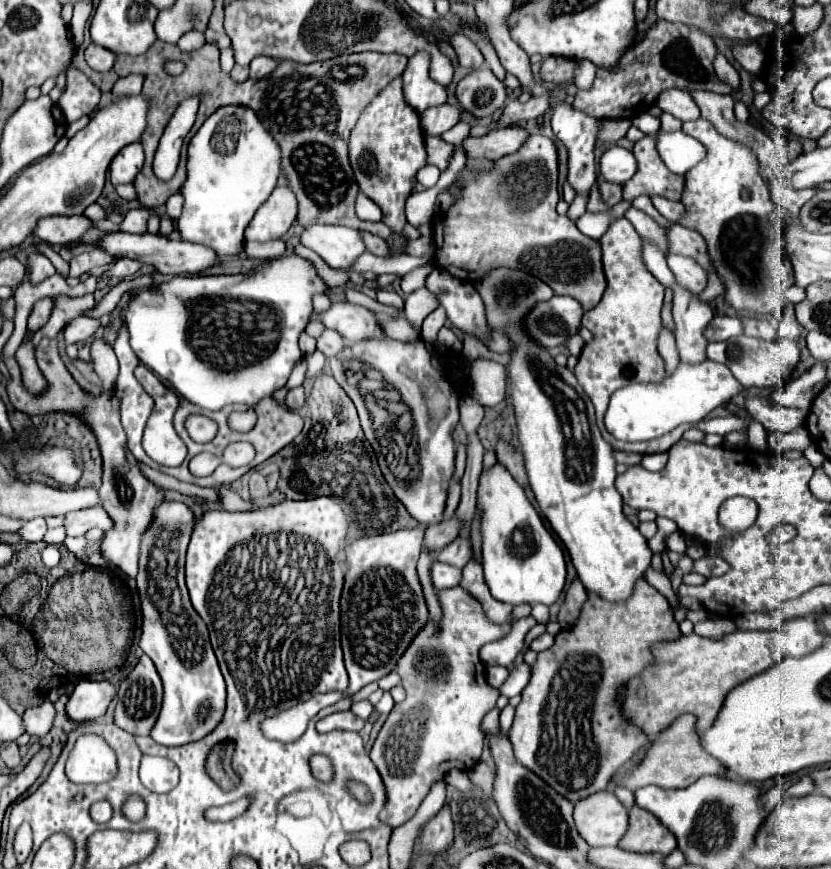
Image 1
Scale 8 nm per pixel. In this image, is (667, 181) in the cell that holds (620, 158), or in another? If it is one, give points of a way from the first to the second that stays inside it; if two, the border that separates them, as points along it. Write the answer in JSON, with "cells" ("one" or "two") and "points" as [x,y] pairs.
{"cells":"two","points":[[621,186],[636,173],[636,158],[631,151]]}

